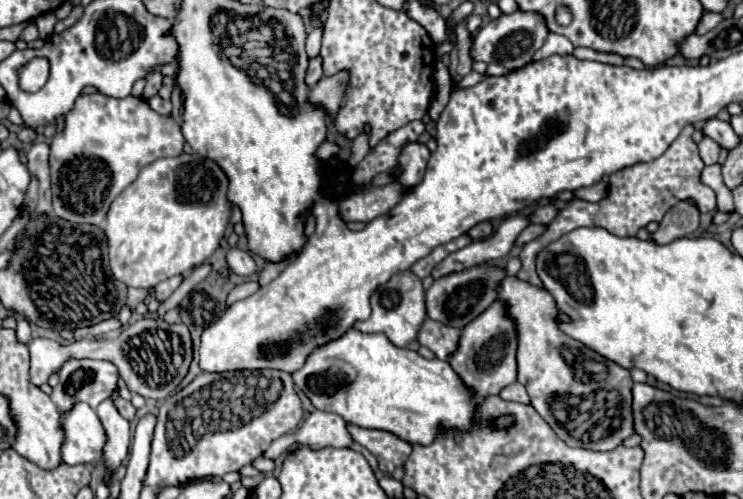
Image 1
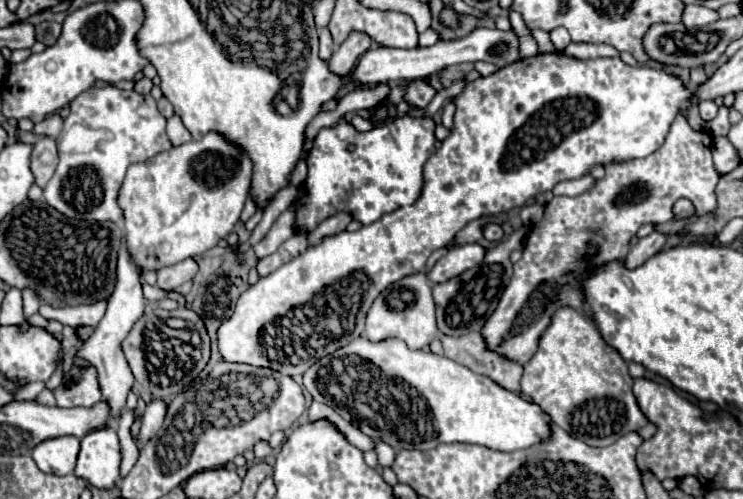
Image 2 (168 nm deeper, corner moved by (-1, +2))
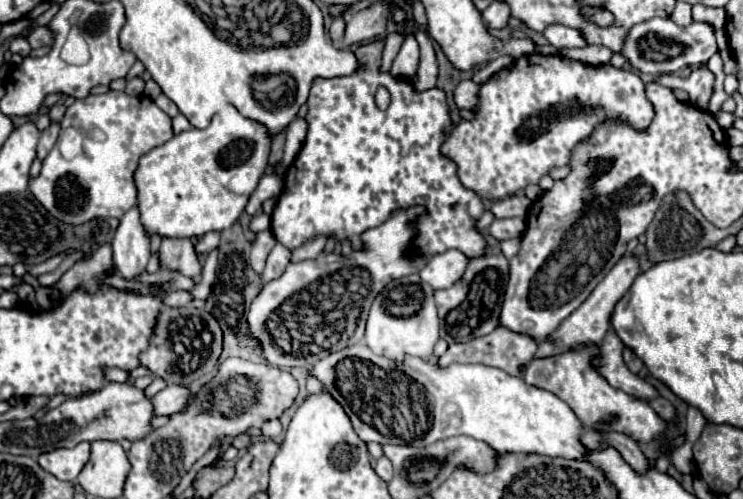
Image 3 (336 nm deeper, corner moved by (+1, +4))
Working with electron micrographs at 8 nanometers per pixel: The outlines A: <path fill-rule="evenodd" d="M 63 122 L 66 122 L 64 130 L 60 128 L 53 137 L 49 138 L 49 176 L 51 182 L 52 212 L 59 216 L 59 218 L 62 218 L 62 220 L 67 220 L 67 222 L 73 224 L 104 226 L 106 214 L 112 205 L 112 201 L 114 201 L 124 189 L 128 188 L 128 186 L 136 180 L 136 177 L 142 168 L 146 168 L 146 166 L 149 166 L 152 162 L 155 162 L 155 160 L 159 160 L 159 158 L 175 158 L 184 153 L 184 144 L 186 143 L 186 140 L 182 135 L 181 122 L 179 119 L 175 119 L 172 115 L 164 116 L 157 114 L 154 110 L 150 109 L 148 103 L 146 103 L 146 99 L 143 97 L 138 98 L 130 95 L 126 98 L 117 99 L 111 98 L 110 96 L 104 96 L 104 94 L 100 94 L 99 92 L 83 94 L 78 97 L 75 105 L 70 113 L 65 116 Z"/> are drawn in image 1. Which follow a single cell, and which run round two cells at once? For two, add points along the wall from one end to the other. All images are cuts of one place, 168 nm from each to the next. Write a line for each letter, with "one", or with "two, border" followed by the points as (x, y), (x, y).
A: one

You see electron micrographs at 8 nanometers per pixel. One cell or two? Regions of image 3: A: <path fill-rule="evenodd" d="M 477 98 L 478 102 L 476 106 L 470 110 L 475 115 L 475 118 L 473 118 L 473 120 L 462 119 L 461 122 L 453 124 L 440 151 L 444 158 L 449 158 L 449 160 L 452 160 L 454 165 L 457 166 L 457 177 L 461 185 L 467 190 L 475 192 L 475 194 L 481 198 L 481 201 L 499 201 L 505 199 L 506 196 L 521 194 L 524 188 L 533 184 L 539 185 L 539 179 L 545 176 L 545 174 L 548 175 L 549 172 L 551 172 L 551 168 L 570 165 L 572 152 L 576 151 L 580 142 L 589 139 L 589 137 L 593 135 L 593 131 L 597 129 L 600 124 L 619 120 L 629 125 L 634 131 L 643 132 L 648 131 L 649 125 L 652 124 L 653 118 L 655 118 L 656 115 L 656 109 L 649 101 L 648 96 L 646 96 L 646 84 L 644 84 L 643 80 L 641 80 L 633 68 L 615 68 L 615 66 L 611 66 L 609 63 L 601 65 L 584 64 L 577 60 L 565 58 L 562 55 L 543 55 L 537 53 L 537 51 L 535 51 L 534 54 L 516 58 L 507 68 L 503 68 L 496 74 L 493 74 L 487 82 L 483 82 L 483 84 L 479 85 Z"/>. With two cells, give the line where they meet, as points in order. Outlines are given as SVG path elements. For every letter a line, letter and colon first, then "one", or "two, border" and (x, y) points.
A: one

